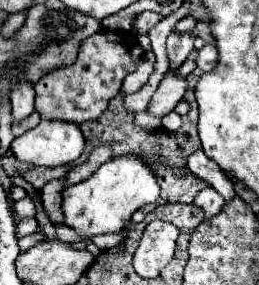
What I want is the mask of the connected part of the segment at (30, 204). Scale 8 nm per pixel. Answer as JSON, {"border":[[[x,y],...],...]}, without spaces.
{"border":[[[24,197],[24,199],[20,199],[20,201],[16,201],[16,213],[18,213],[18,219],[22,219],[22,217],[34,217],[34,213],[36,213],[36,207],[34,207],[34,201],[30,199],[30,197]]]}

